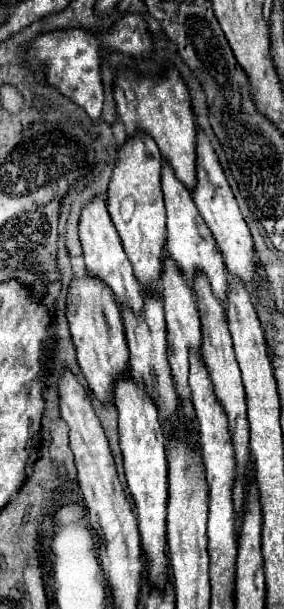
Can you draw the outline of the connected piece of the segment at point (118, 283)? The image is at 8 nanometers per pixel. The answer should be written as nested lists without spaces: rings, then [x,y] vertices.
[[[99,194],[99,196],[95,196],[95,198],[91,198],[89,202],[83,204],[81,218],[79,218],[79,238],[81,238],[81,248],[83,248],[87,272],[97,274],[113,290],[117,304],[127,304],[135,314],[139,314],[141,308],[143,308],[143,294],[139,290],[135,276],[133,276],[131,262],[127,260],[127,256],[123,252],[119,232],[117,232],[111,216],[107,212],[105,196]]]

